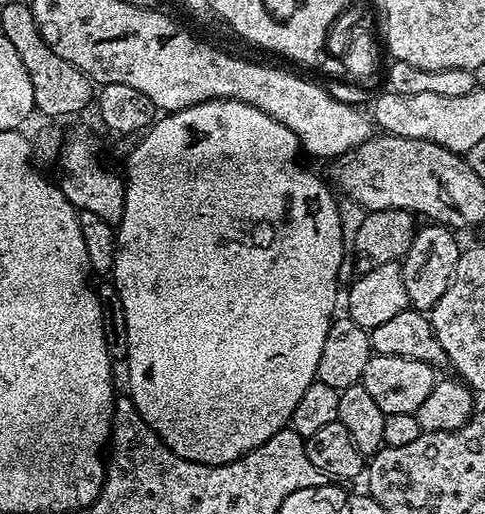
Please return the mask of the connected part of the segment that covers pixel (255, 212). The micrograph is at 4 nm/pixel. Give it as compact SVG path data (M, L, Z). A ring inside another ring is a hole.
M212 99L211 101L203 101L197 105L191 105L182 111L171 111L162 114L154 122L153 126L148 128L137 141L138 143L133 147L133 152L129 155L129 160L125 163L125 171L123 170L125 204L123 205L121 222L116 224L115 227L117 252L115 253L115 261L113 262L113 270L111 272L111 282L116 285L117 292L119 293L119 301L123 305L123 317L127 317L127 353L124 358L124 362L126 364L129 363L129 391L127 391L127 395L128 398L133 400L139 417L143 417L143 421L147 421L149 428L179 457L183 457L187 461L206 463L212 467L223 465L224 463L241 459L249 451L253 451L259 445L263 445L263 441L275 437L275 433L286 430L290 426L293 414L295 413L295 405L299 405L299 397L303 397L303 393L307 393L307 385L311 385L316 380L319 357L323 353L323 341L327 341L329 324L334 318L335 312L333 310L336 309L337 303L339 307L337 278L341 275L341 262L344 261L345 255L347 259L347 240L343 233L343 225L339 221L338 200L336 198L333 199L334 192L326 180L325 184L315 172L308 171L297 160L297 155L299 156L299 140L297 135L291 133L291 129L287 129L287 125L275 121L275 117L271 117L267 113L255 109L255 105L244 103L238 99Z

